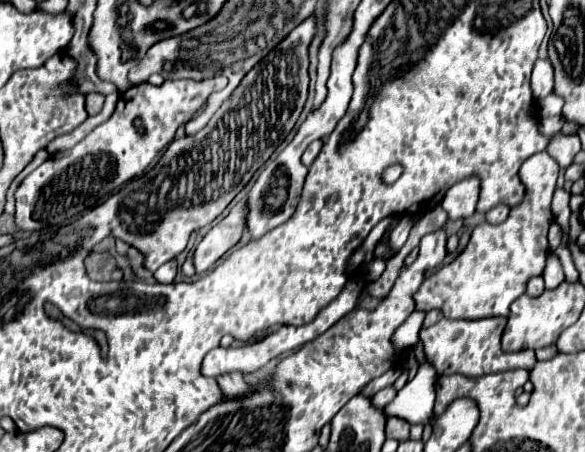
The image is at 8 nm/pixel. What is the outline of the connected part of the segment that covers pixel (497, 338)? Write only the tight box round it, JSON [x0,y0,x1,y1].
[419,318,537,378]

